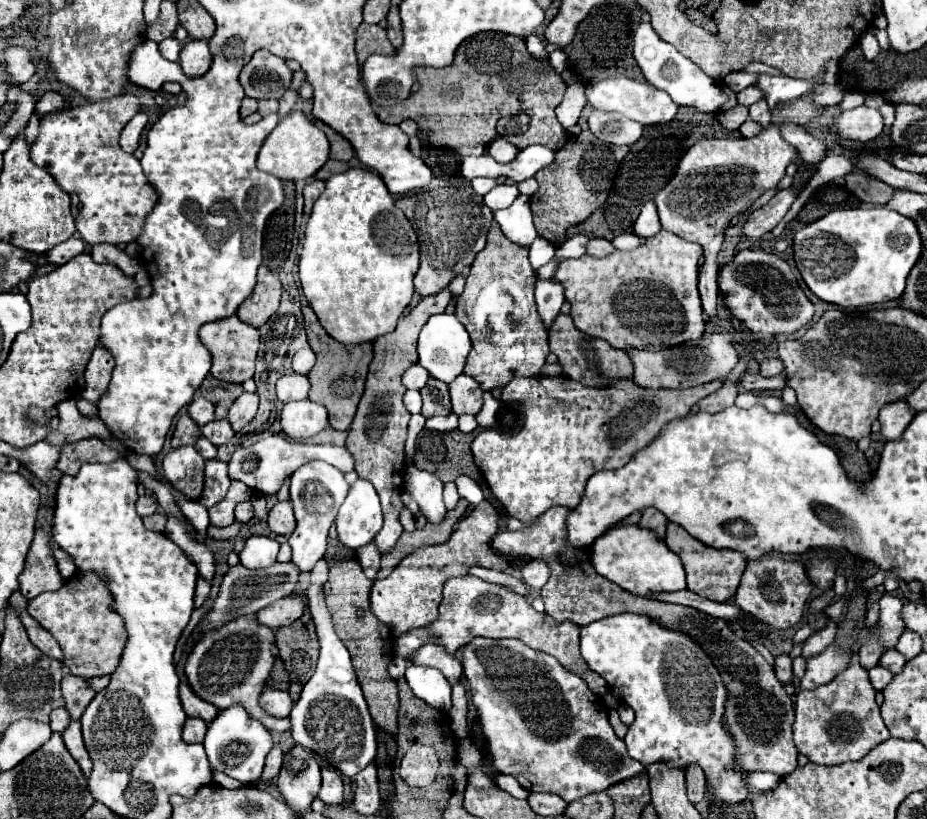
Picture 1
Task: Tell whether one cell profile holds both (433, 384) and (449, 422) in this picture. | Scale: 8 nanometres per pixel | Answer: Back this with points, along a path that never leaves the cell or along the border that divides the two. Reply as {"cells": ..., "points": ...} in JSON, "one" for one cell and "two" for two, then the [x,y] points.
{"cells":"two","points":[[426,418],[435,416],[446,416],[453,412]]}

